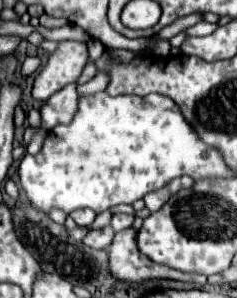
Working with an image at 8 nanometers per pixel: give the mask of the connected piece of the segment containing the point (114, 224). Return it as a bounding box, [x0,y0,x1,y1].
[111,214,133,232]

